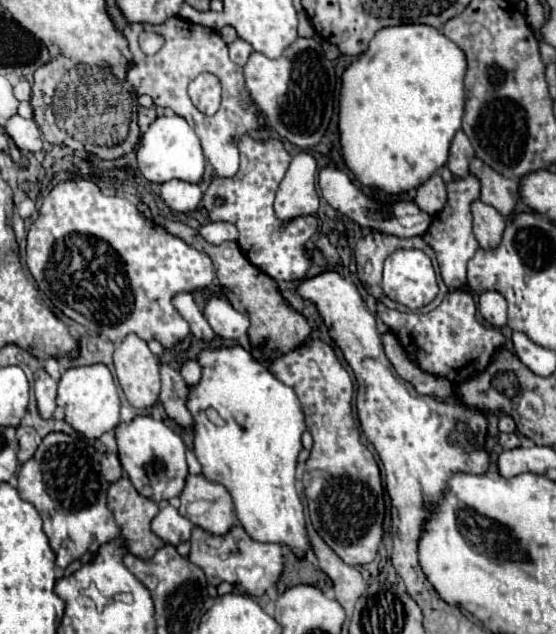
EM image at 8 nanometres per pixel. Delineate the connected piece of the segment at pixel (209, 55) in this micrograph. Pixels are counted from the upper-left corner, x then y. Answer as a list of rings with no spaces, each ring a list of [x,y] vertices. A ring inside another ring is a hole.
[[[171,17],[161,25],[149,25],[149,23],[129,23],[123,29],[123,35],[129,39],[129,49],[133,53],[135,67],[129,69],[127,81],[137,87],[137,95],[149,95],[153,97],[157,107],[171,109],[175,115],[187,119],[187,123],[195,129],[203,153],[207,161],[213,165],[217,177],[233,177],[239,169],[239,147],[237,141],[243,135],[255,135],[257,131],[257,117],[253,105],[249,105],[249,93],[243,83],[243,69],[235,65],[229,59],[227,45],[219,37],[217,31],[209,27],[195,25],[191,21],[185,21],[181,17]],[[141,31],[157,31],[165,37],[165,45],[155,55],[145,55],[139,49],[137,37]],[[195,73],[213,73],[219,77],[223,85],[223,103],[213,117],[205,117],[199,113],[189,95],[187,95],[187,83],[195,79]]]

